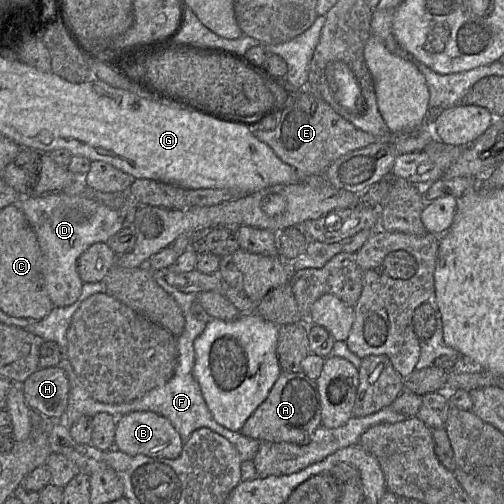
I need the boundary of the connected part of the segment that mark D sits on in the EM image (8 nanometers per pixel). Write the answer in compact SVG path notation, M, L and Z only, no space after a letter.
M63 191L41 196L21 196L17 205L36 234L42 254L42 276L53 306L72 305L78 299L83 285L77 271L78 258L92 244L106 243L123 228L120 215L93 198L69 195Z

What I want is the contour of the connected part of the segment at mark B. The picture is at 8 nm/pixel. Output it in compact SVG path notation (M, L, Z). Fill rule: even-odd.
M134 411L117 417L114 448L128 455L175 459L182 452L179 433L164 416Z

